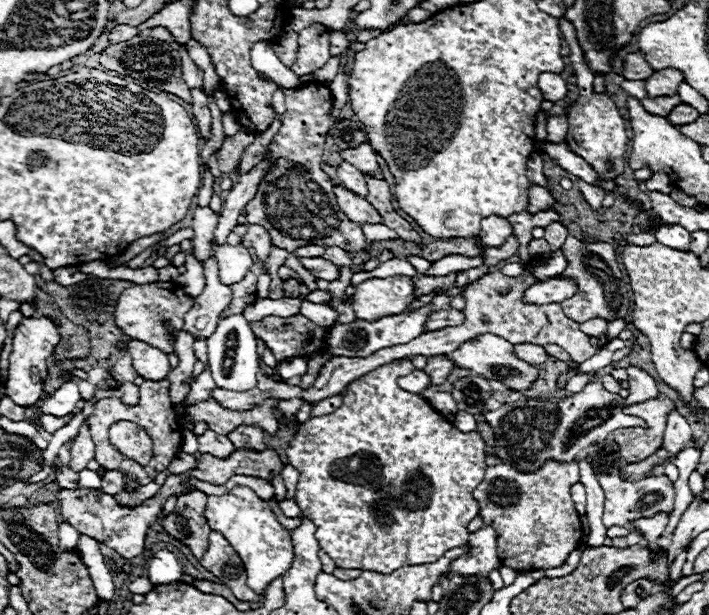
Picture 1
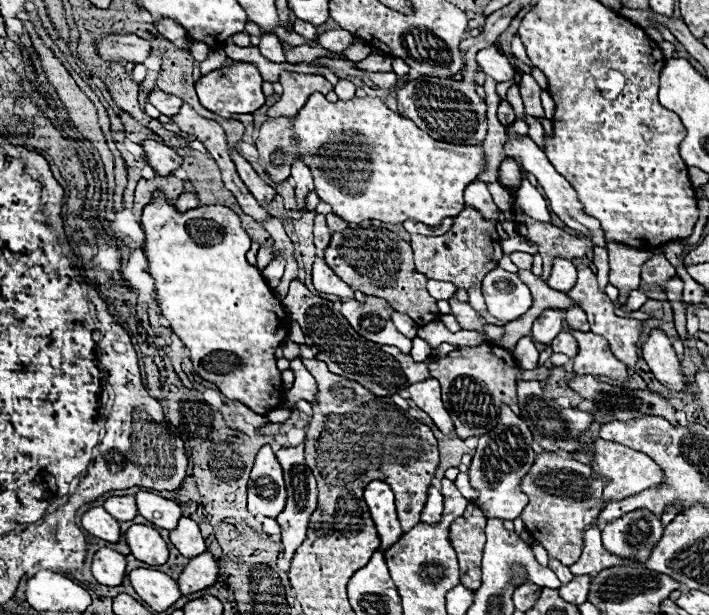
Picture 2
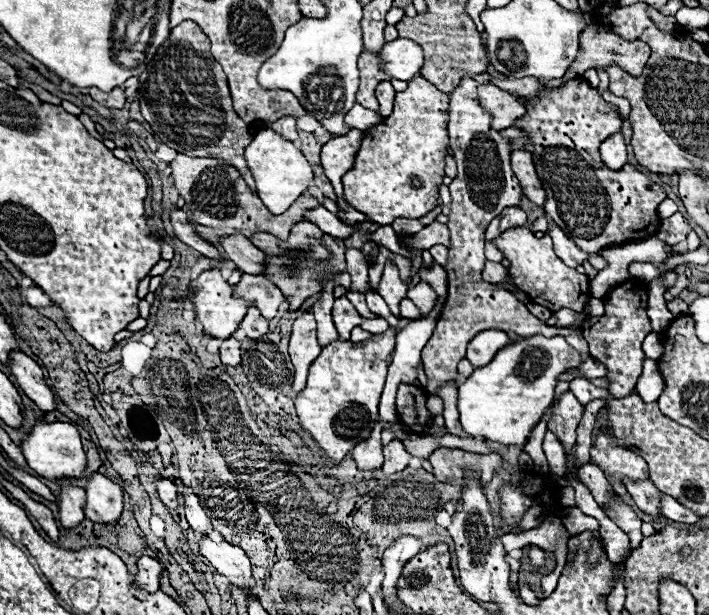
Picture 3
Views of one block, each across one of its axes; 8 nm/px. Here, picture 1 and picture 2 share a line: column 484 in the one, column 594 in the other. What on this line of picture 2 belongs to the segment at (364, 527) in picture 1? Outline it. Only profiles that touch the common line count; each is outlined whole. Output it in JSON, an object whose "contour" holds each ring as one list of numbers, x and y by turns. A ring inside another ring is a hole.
{"contour":[[598,438,592,446,594,446,594,464,592,464,592,468,596,470,598,476,608,478,608,484,604,488,604,500,606,502,622,500,626,496,638,494,638,492,642,492,646,488,652,488,652,486,662,482,660,466,654,460,650,460,646,454,642,454,638,450,632,450,628,446,616,444,616,442,602,440,602,438]]}

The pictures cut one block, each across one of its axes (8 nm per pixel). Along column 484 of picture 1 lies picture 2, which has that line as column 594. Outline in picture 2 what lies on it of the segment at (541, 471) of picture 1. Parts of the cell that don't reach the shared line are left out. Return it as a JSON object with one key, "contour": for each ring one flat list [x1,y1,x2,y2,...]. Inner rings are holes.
{"contour":[[542,452,526,478,522,480,522,492,530,502,522,512,524,526,540,542,550,558,558,558,564,566,576,562,584,548,584,532,596,522,600,510,600,494,606,482,592,474,588,464]]}

